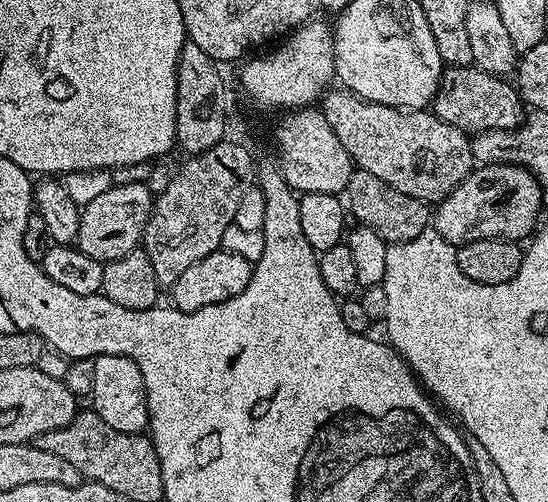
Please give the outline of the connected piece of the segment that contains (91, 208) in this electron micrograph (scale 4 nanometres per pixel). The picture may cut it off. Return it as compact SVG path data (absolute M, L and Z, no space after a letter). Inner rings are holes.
M118 182L80 208L80 230L77 248L88 258L103 262L124 258L124 254L135 251L142 243L142 231L154 206L154 196L142 182Z

